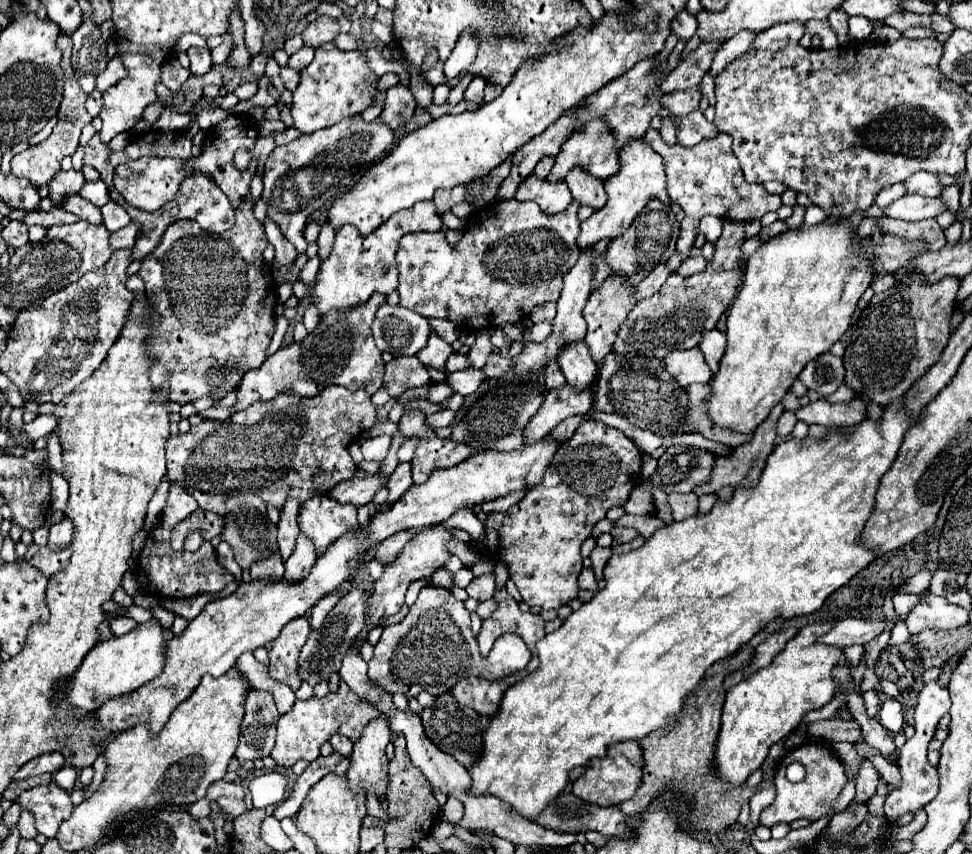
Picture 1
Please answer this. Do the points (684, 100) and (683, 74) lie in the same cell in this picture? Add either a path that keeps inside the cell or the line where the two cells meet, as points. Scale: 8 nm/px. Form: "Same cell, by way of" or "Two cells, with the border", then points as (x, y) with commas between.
Two cells, with the border (663, 96), (675, 93), (676, 91), (699, 88)

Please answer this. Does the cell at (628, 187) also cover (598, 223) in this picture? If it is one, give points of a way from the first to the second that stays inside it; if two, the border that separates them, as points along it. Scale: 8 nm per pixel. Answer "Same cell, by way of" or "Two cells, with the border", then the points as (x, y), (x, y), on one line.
Same cell, by way of (610, 211), (599, 218)

